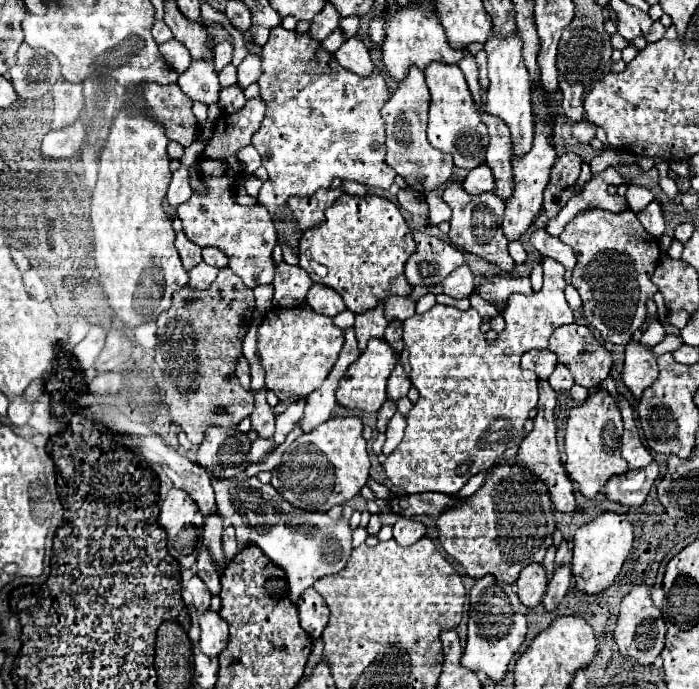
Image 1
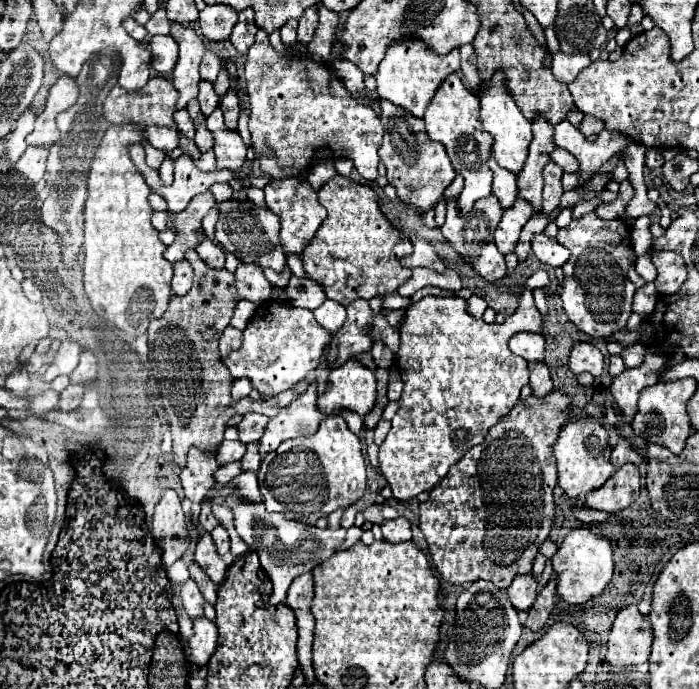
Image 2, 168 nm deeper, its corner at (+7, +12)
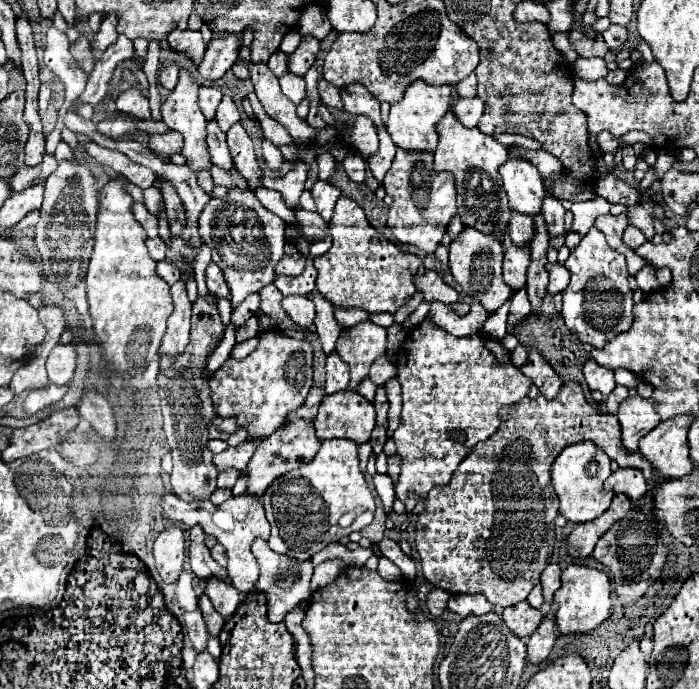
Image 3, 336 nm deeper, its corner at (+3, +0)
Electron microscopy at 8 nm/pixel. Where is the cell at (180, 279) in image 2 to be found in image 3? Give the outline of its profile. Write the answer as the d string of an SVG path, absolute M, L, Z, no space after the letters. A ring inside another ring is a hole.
M178 280L170 288L174 300L174 312L168 318L168 330L160 344L160 354L180 354L190 342L190 300L186 294L186 284Z

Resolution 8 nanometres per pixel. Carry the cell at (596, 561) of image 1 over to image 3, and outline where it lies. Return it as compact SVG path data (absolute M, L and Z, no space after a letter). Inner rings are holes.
M578 562L568 564L568 568L562 572L562 586L554 594L554 602L558 604L556 624L560 632L562 634L592 632L600 622L604 622L610 616L610 606L612 606L610 592L612 592L612 582L606 576L606 572Z

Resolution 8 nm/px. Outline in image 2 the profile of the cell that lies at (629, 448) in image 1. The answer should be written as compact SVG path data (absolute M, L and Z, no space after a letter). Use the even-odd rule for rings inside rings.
M620 438L620 442L618 442L618 446L612 450L612 454L610 454L610 462L616 466L616 468L622 468L624 464L628 464L628 462L632 462L632 464L640 464L642 462L642 456L640 456L640 452L636 452L634 448L632 448L632 444L626 440L626 438Z

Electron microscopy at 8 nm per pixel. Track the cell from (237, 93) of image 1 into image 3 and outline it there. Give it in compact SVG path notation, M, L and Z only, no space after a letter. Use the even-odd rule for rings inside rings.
M236 122L230 130L228 130L228 148L234 160L234 166L240 170L240 174L248 180L250 190L256 190L260 186L260 178L262 178L262 170L256 162L256 154L254 154L254 144L250 140L250 136L246 134L246 130L242 128L240 122Z

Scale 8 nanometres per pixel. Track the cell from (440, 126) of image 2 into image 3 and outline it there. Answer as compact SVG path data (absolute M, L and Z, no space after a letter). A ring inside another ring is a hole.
M448 110L446 116L436 124L436 132L440 140L434 152L434 170L450 170L456 176L458 216L462 218L464 226L472 226L482 232L506 232L510 204L506 200L506 192L502 192L498 168L502 162L506 162L508 148L478 128L462 126L452 110Z

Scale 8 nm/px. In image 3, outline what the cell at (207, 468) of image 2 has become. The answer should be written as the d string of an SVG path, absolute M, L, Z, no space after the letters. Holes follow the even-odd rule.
M200 526L190 528L190 568L200 578L226 578L226 568L218 566L206 548L206 534Z

